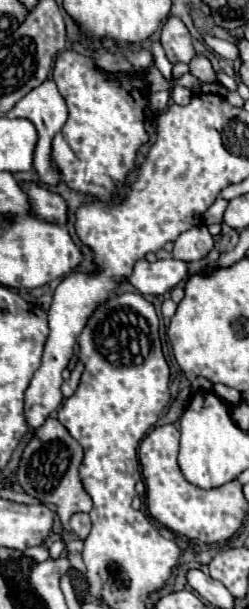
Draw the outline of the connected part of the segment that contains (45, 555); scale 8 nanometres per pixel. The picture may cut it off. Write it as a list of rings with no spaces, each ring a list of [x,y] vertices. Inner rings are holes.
[[[43,545],[26,549],[26,551],[24,551],[24,555],[26,555],[26,557],[33,558],[37,563],[50,559],[49,551]]]

